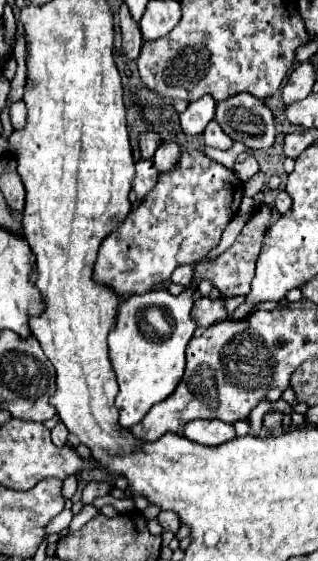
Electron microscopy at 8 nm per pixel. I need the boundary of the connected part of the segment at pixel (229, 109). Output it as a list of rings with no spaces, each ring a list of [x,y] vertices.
[[[236,94],[216,104],[216,120],[236,142],[252,150],[268,148],[274,142],[272,110],[252,94]]]

